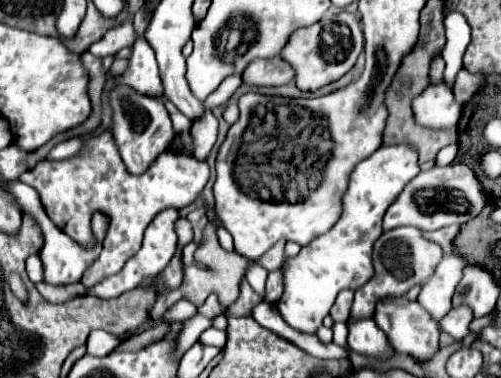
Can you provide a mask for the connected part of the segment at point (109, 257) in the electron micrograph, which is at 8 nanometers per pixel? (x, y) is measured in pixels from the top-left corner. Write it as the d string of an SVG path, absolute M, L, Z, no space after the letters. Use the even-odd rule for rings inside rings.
M106 131L100 137L86 139L86 149L82 151L82 155L66 161L42 161L32 171L26 171L20 181L40 193L44 209L54 225L83 247L90 249L96 243L91 230L92 213L100 211L108 217L102 253L82 277L82 285L92 287L104 277L122 271L126 261L134 253L138 253L144 229L162 209L182 209L194 203L194 199L208 183L208 165L206 161L202 163L196 157L186 157L176 153L174 149L168 149L152 163L152 167L144 175L134 177L126 171L112 133Z

